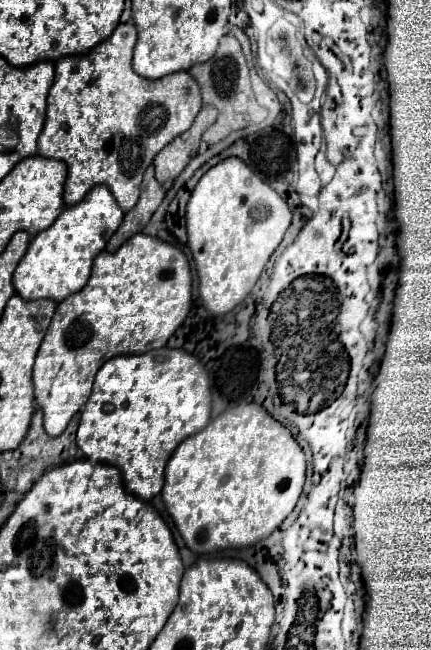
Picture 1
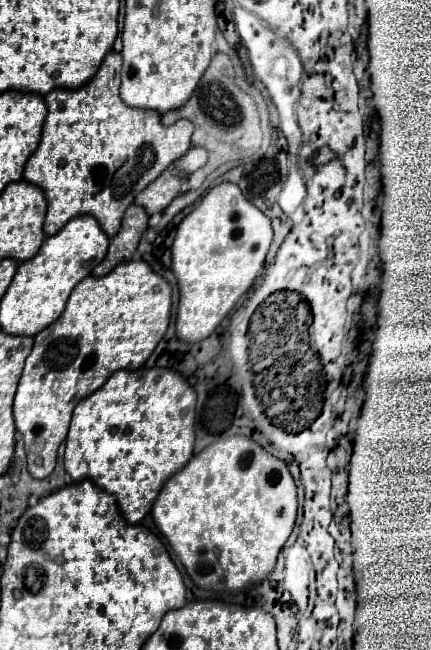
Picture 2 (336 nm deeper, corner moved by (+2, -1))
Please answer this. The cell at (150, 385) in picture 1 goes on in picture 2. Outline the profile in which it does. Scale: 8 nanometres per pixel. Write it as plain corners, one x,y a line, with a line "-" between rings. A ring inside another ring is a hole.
158,367
116,371
96,393
76,405
66,437
64,469
72,481
92,481
96,487
114,495
124,519
136,525
152,509
162,485
190,461
194,447
194,409
196,391
176,371

